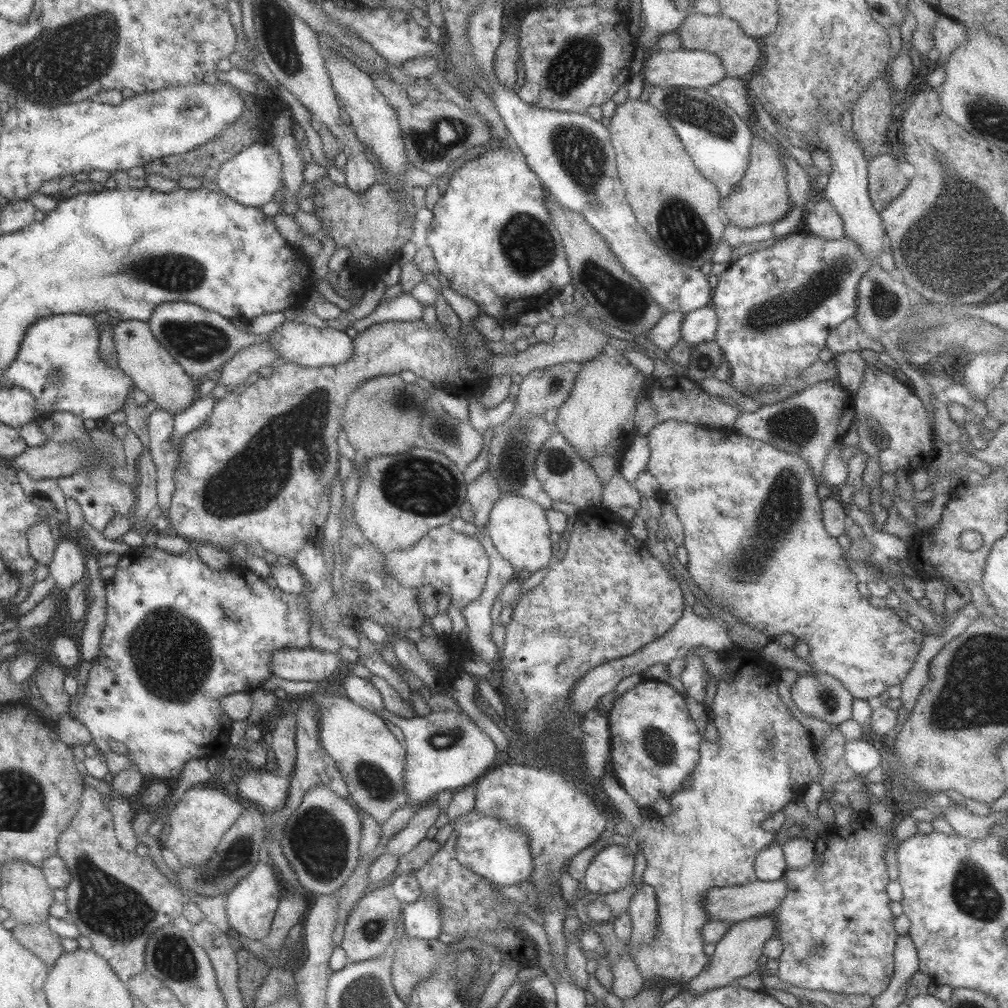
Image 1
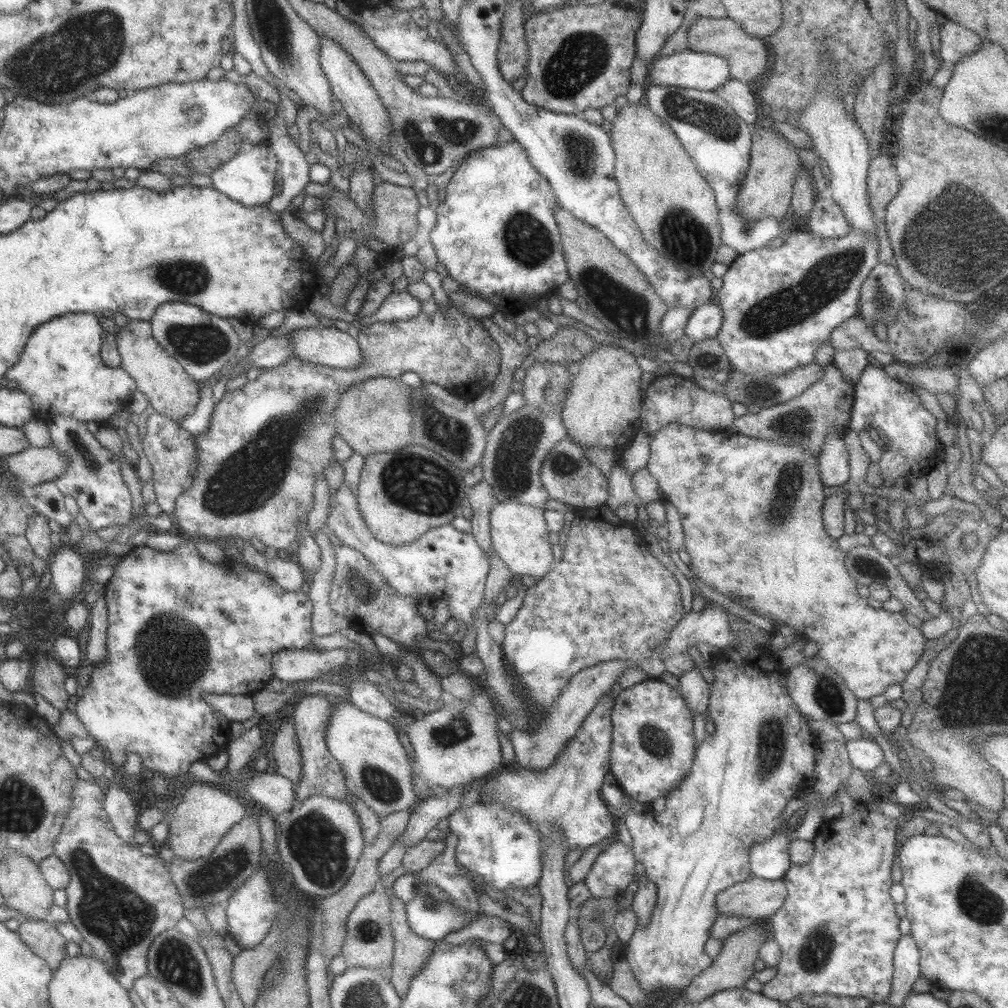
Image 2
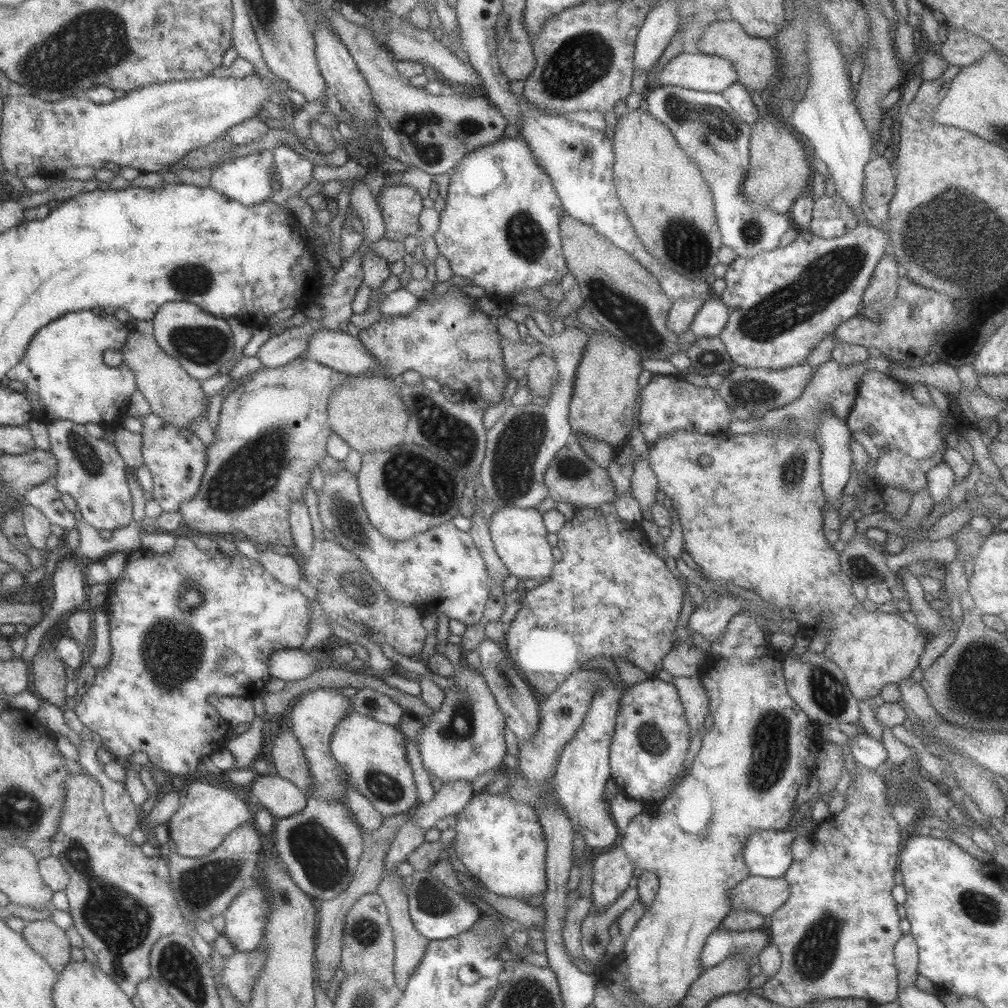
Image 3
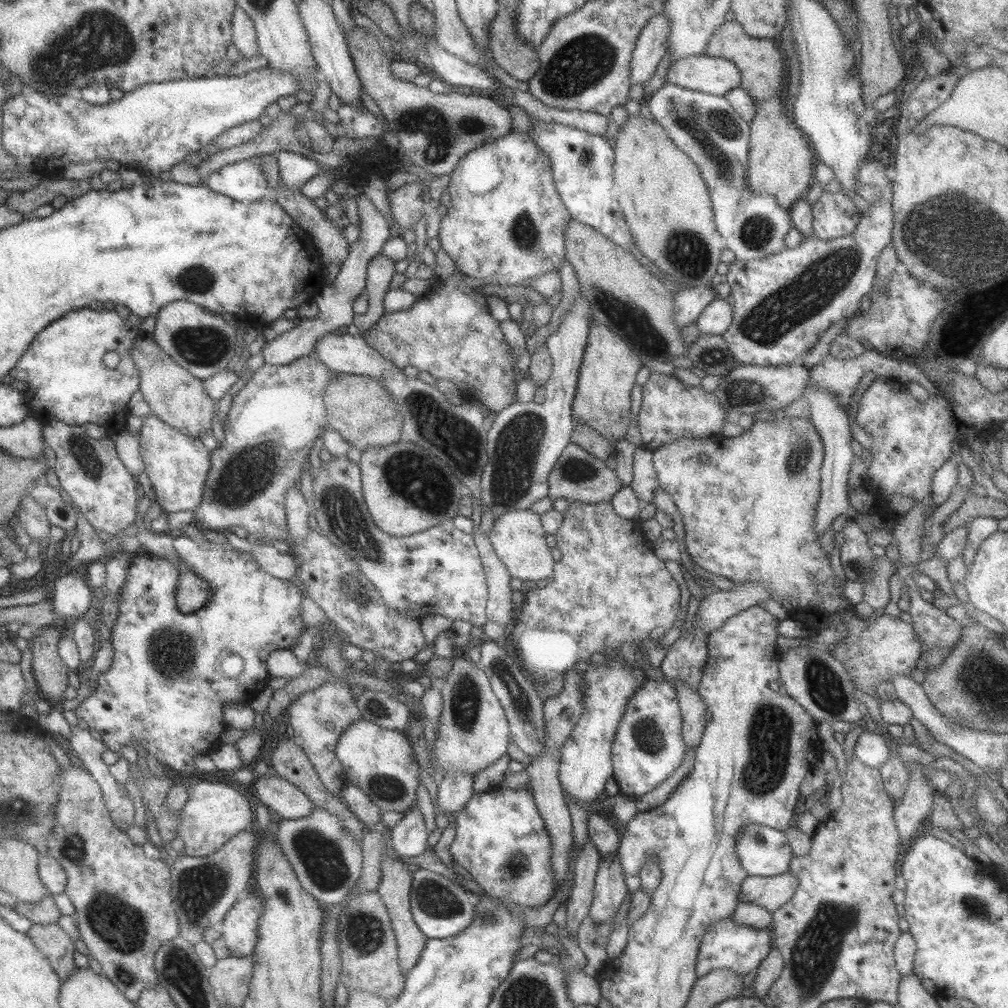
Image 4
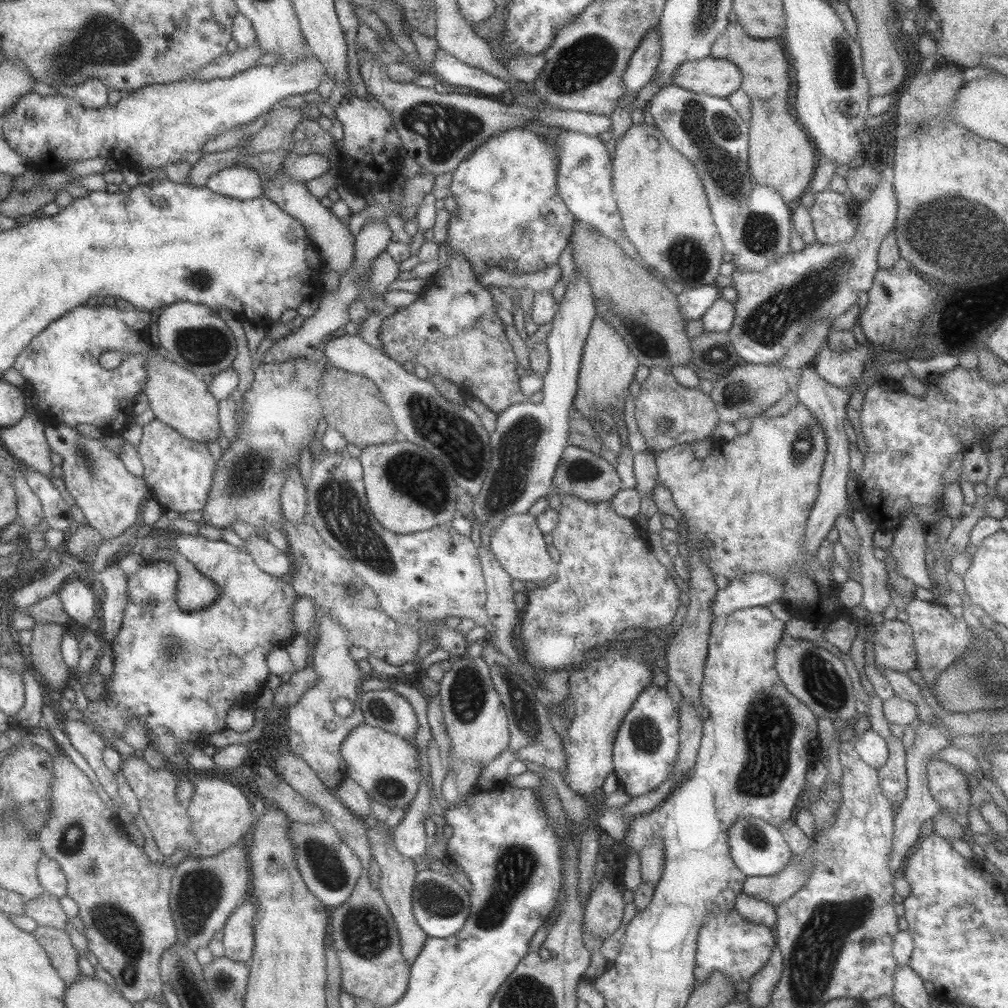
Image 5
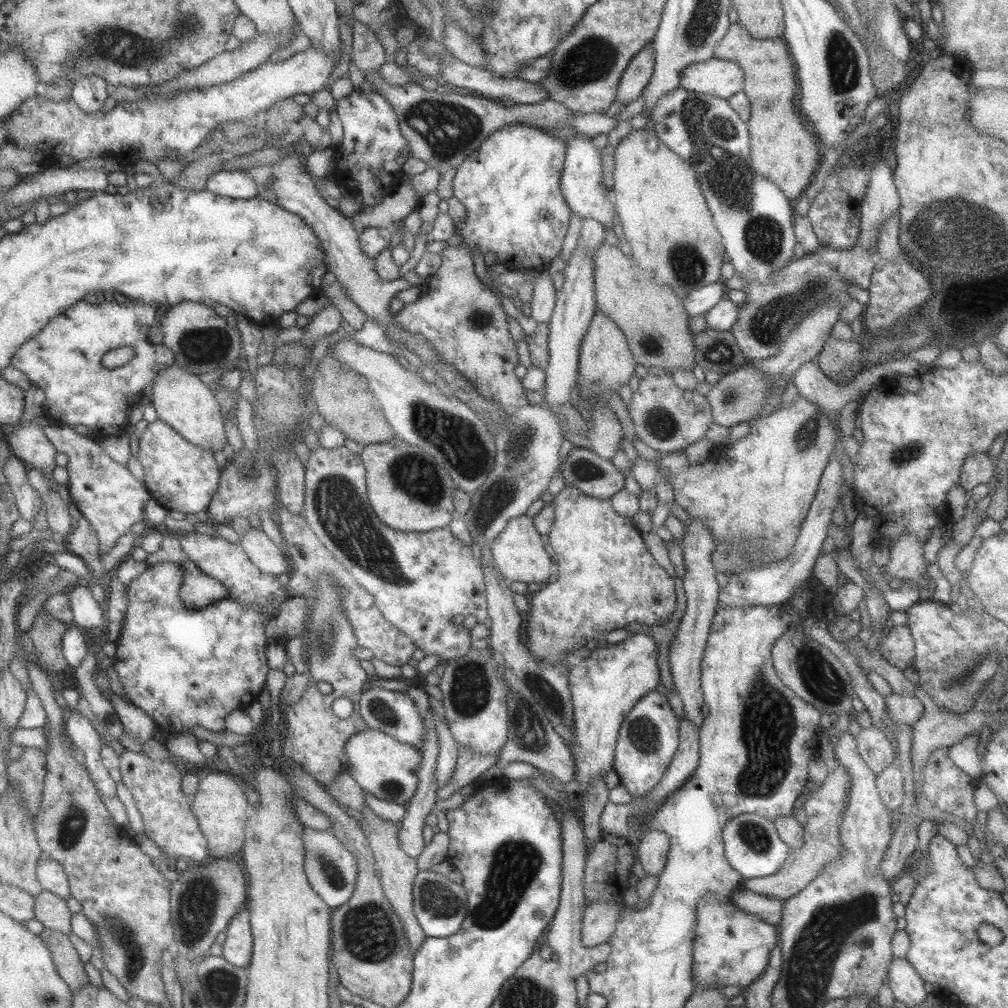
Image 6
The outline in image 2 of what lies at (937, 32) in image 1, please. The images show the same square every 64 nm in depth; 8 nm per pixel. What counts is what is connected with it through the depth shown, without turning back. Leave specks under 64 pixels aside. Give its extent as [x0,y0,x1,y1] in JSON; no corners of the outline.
[938,20,982,65]

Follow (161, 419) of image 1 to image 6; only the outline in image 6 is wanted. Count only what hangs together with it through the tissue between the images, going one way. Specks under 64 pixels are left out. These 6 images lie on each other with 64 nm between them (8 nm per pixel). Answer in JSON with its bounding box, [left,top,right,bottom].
[138,420,220,515]

